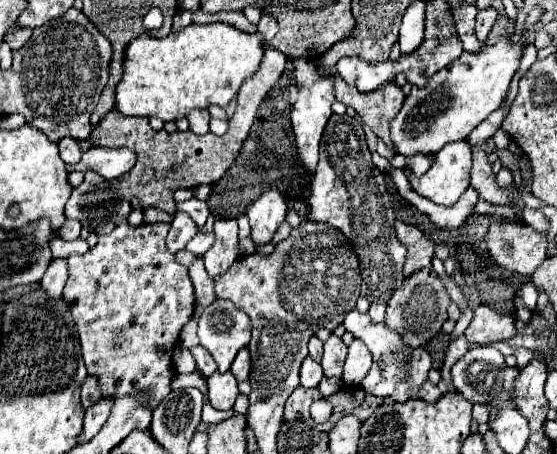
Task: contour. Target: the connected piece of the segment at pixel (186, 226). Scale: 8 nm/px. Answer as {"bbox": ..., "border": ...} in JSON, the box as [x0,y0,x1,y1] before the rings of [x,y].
{"bbox":[166,213,198,253],"border":[[[176,213],[172,225],[170,225],[170,233],[166,237],[166,247],[170,253],[178,253],[180,249],[186,247],[186,243],[196,235],[198,227],[190,221],[190,217],[186,213]]]}

